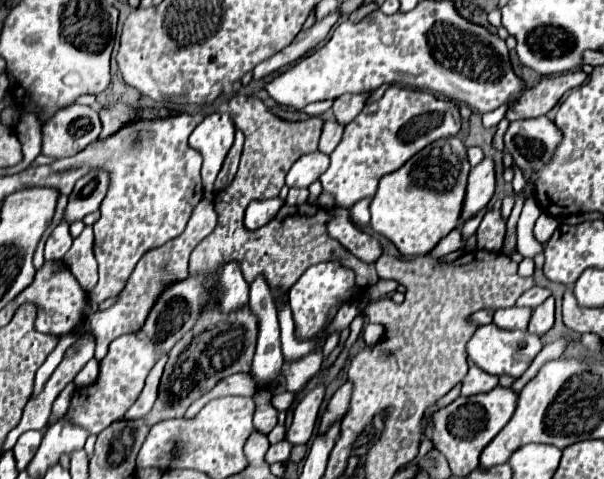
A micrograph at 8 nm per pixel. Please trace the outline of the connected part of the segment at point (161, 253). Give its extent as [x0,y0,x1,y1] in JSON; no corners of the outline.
[87,194,217,360]

